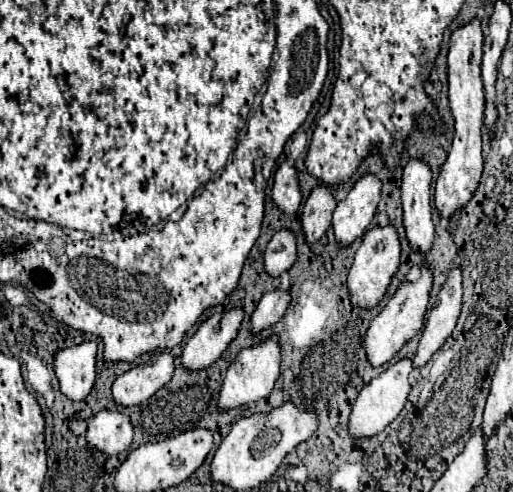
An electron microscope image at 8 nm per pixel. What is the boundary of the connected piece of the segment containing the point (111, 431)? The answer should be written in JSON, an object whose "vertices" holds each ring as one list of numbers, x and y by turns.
{"vertices":[[99,411,87,427,87,443,107,455,123,453,131,447,133,423,123,411]]}

